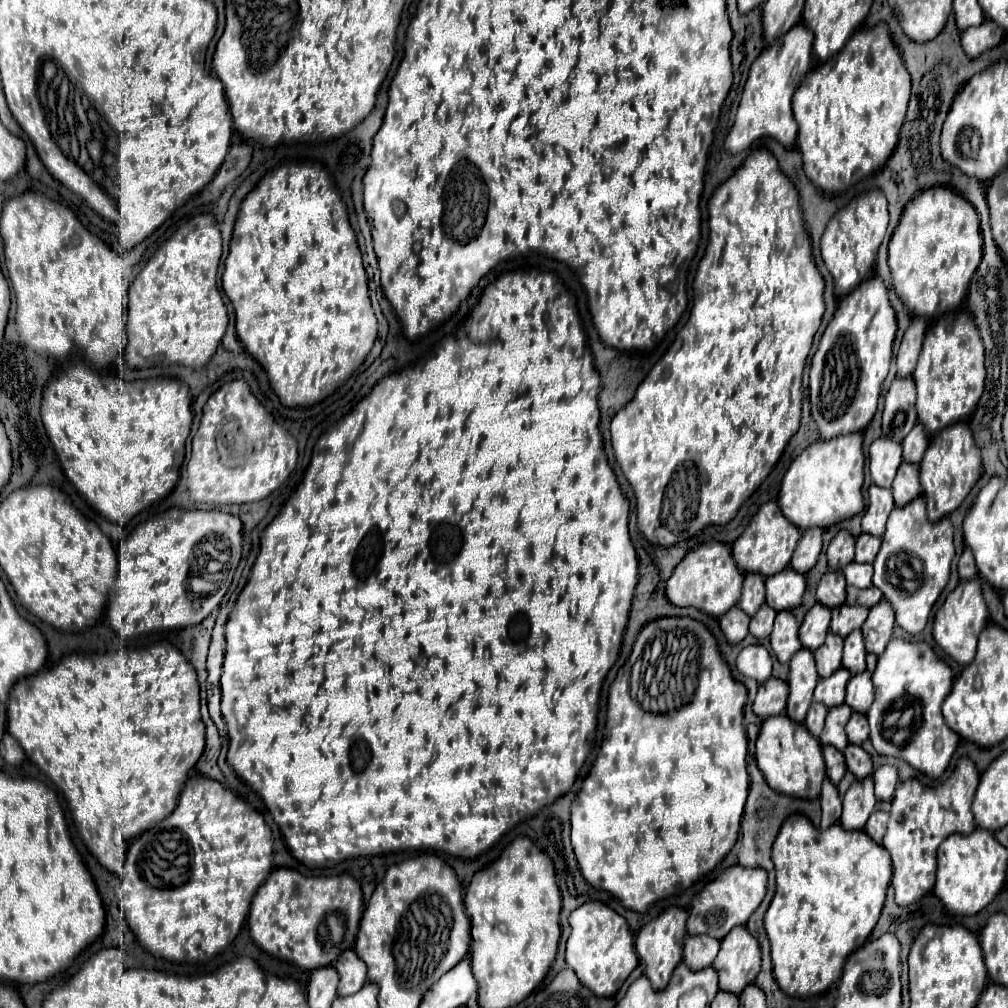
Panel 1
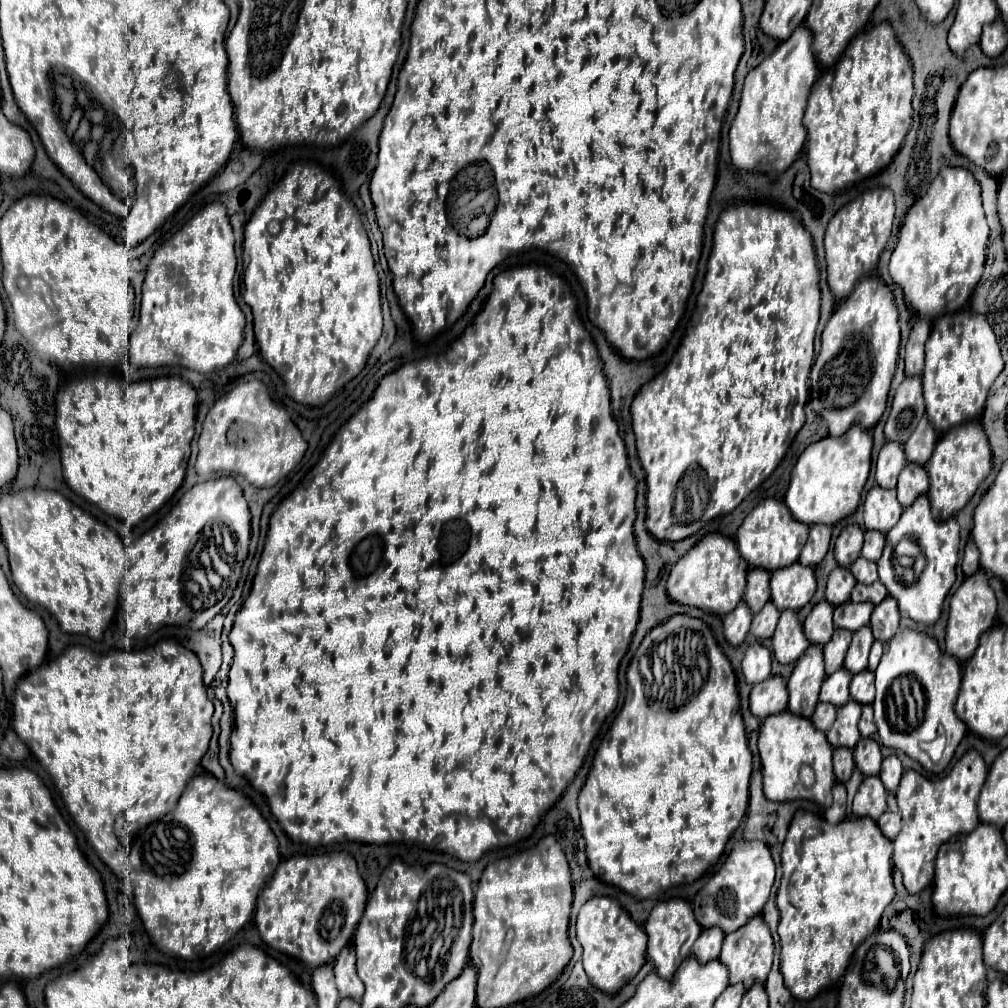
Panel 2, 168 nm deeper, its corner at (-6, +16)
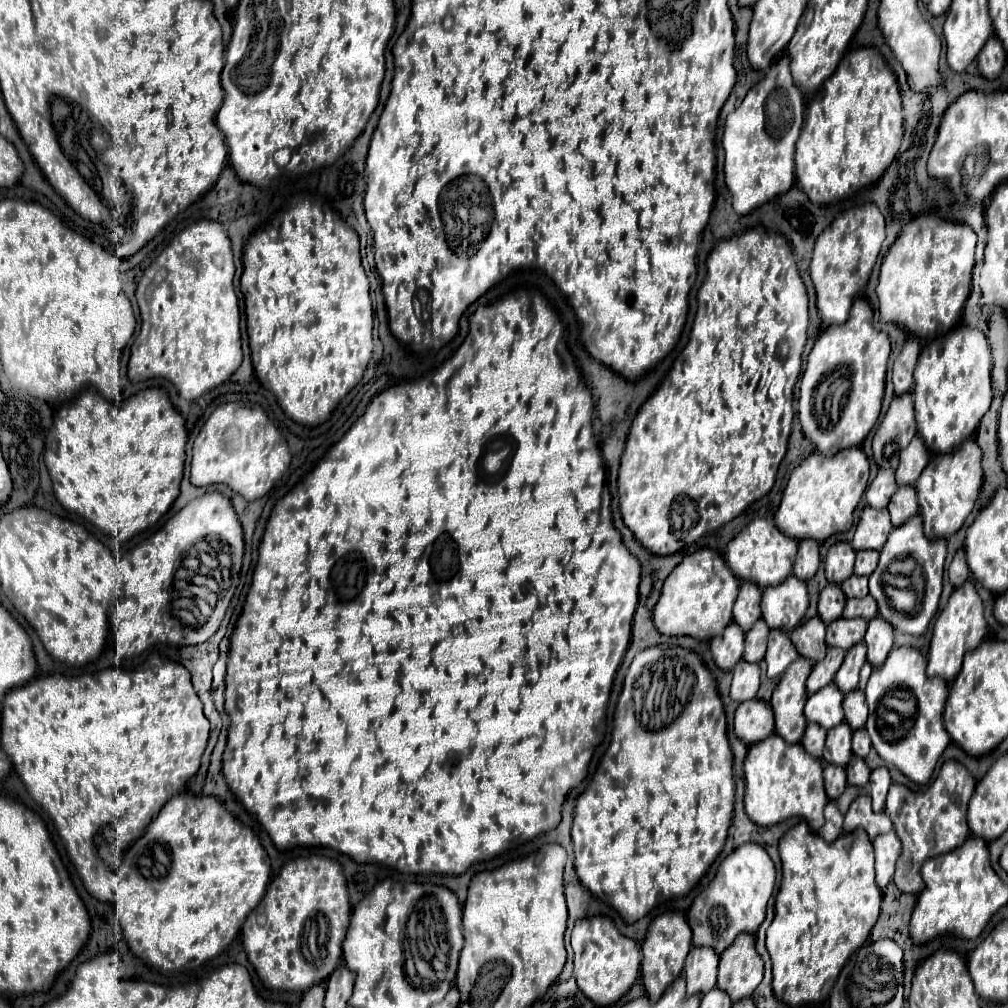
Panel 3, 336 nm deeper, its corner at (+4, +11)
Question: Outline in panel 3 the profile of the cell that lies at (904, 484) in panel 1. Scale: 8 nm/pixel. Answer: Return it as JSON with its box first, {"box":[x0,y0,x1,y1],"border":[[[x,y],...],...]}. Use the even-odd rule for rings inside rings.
{"box":[887,487,919,527],"border":[[[899,487],[895,491],[895,495],[891,497],[891,503],[887,509],[891,513],[891,523],[895,527],[903,525],[907,519],[911,519],[919,511],[915,489],[913,487]]]}

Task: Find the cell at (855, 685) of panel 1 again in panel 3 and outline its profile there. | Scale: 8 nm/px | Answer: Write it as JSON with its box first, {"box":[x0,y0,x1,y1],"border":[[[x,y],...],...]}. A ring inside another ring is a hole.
{"box":[843,689,867,731],"border":[[[855,689],[853,693],[847,693],[845,695],[845,705],[843,705],[843,711],[845,711],[845,723],[857,731],[865,725],[867,721],[867,701],[865,701],[865,693]]]}

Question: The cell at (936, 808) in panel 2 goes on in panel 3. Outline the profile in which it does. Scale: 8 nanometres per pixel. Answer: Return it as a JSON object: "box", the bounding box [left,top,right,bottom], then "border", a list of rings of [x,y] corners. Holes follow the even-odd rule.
{"box":[885,761,975,895],"border":[[[945,761],[935,781],[921,793],[913,793],[903,785],[891,785],[885,803],[885,813],[891,817],[895,833],[903,843],[903,855],[895,871],[895,885],[903,893],[917,895],[921,893],[921,889],[925,889],[921,867],[927,859],[947,853],[957,845],[963,845],[963,841],[969,835],[969,827],[965,825],[965,815],[973,789],[975,789],[975,779],[959,761]]]}

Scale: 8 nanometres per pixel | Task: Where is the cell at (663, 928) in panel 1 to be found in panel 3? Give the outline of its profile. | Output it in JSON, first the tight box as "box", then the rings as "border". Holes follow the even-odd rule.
{"box":[641,911,693,1003],"border":[[[667,911],[651,923],[651,927],[647,931],[647,937],[641,945],[641,953],[643,953],[641,975],[643,975],[643,985],[645,985],[645,993],[647,993],[649,1001],[657,1003],[659,997],[665,993],[665,989],[681,975],[685,957],[687,957],[691,947],[693,947],[691,929],[689,929],[689,923],[685,921],[683,913]]]}

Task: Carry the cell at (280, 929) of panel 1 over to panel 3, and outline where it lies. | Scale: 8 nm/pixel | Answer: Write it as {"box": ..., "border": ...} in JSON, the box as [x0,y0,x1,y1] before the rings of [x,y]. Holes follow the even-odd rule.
{"box":[241,857,351,991],"border":[[[297,857],[283,865],[281,873],[269,883],[269,889],[265,897],[261,899],[261,905],[253,909],[253,913],[247,917],[241,939],[243,947],[247,951],[247,957],[263,981],[263,985],[271,991],[305,991],[313,985],[325,983],[327,977],[337,969],[343,957],[343,941],[349,927],[351,917],[351,905],[349,905],[349,893],[347,883],[343,875],[343,867],[329,859],[329,857]]]}

